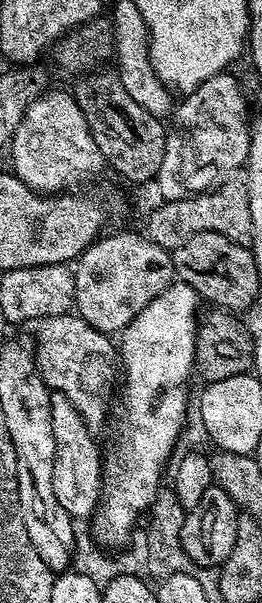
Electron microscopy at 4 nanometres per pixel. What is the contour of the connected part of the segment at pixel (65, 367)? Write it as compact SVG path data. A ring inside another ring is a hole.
M74 312L38 318L29 323L28 330L36 347L38 371L42 373L46 385L55 395L73 404L90 431L98 432L106 422L106 413L110 410L109 398L113 394L115 397L116 383L120 378L120 354L115 343L114 346L110 343L113 342L111 335L101 334Z

